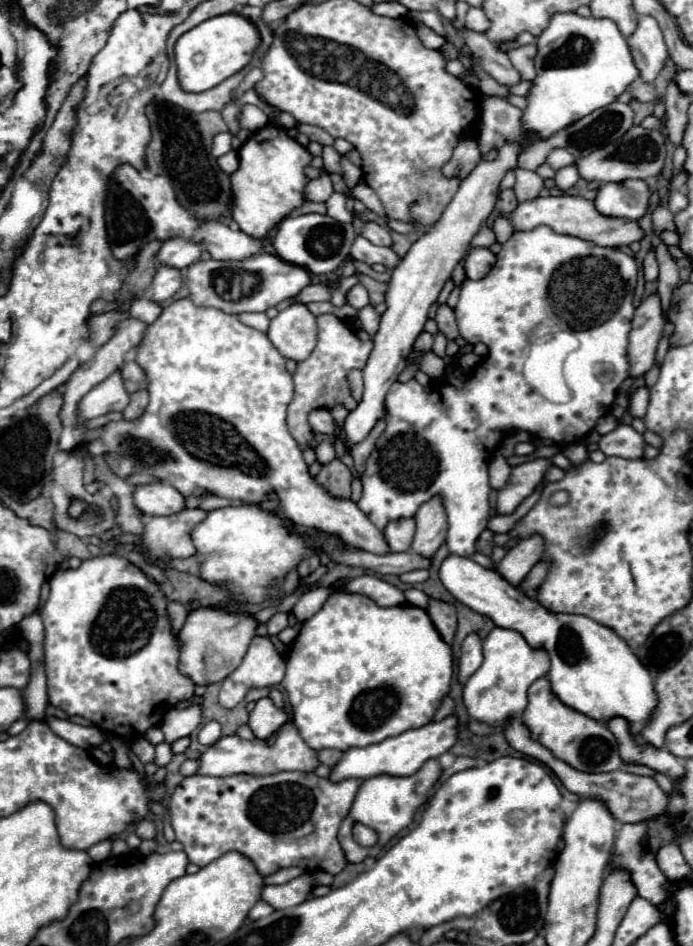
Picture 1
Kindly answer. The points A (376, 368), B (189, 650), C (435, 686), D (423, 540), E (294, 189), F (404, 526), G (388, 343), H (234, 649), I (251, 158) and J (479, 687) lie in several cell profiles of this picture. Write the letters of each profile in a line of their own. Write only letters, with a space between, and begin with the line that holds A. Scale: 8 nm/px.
A G
B H
C
D
E I
F
J

